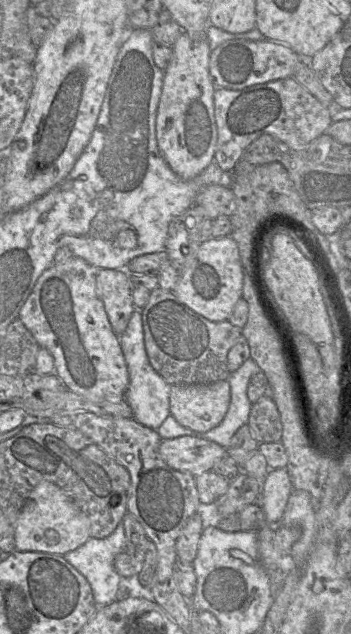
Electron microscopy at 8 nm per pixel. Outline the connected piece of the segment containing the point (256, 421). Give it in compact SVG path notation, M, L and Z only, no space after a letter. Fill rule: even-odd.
M266 394L252 404L248 425L259 444L281 442L283 425L271 395Z

